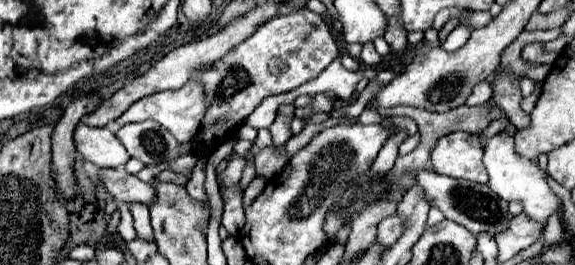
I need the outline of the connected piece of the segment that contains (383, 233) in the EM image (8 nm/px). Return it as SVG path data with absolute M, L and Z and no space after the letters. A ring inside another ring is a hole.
M395 214L381 220L377 226L377 244L383 248L393 246L393 242L397 242L397 238L401 236L401 230L403 230L403 220L397 218Z

